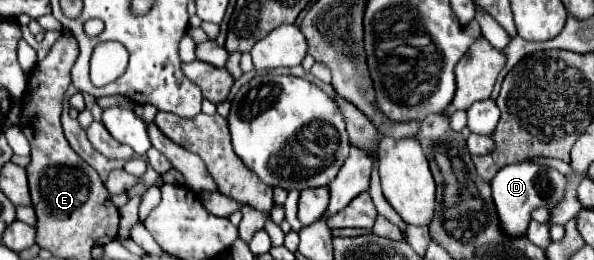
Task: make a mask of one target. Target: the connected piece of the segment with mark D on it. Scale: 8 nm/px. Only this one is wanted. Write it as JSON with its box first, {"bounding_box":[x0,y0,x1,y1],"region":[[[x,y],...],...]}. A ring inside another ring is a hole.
{"bounding_box":[491,160,557,238],"region":[[[529,160],[519,162],[519,164],[509,164],[497,172],[497,176],[491,180],[493,188],[493,204],[497,210],[499,226],[501,232],[509,238],[521,238],[525,236],[525,230],[531,222],[531,210],[545,206],[553,208],[555,206],[555,188],[557,188],[557,176],[555,170],[551,168],[541,168]]]}

